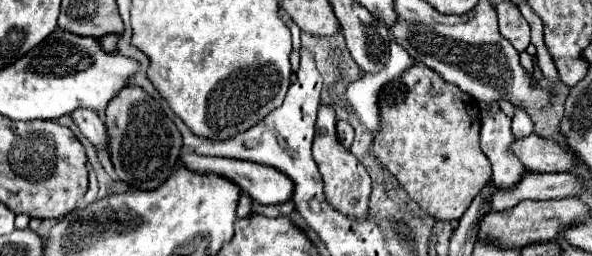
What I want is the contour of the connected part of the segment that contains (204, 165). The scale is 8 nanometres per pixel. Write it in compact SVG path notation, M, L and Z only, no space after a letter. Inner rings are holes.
M181 155L181 165L201 171L201 173L215 173L221 177L231 179L241 187L243 193L247 193L257 203L285 203L293 197L293 181L287 175L281 175L281 171L273 171L273 167L263 167L261 163L245 163L241 159L221 159L221 157L201 157L201 155Z

